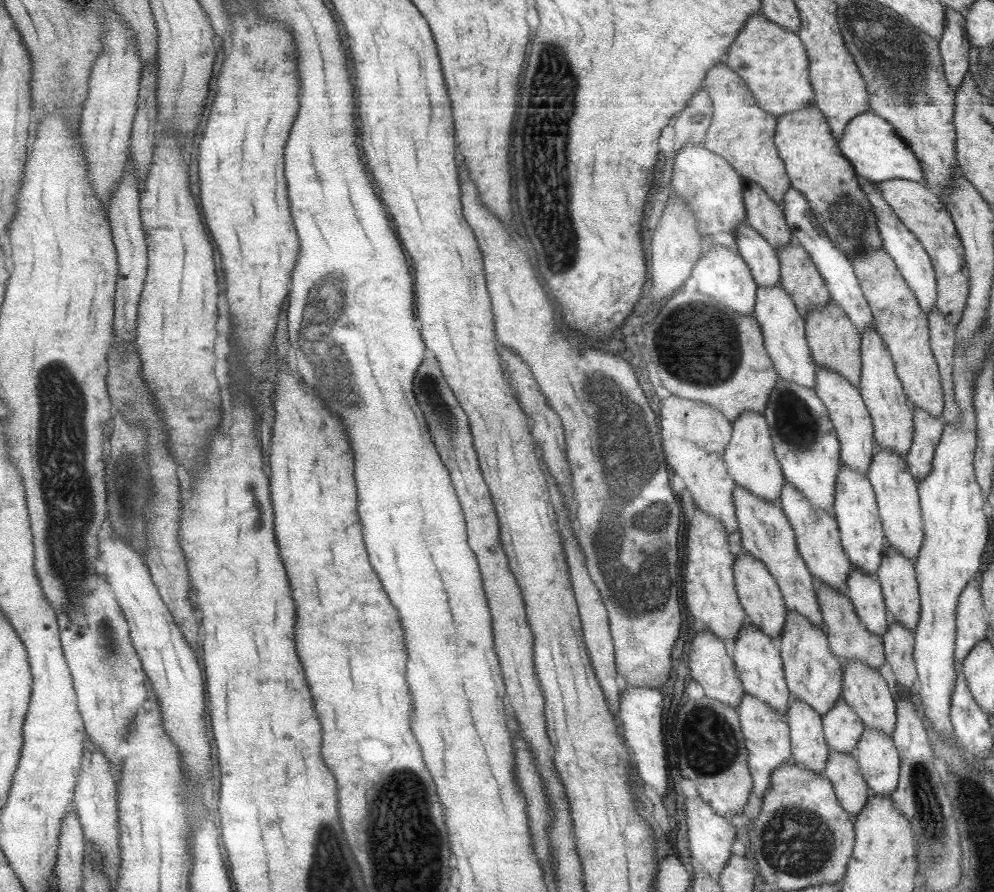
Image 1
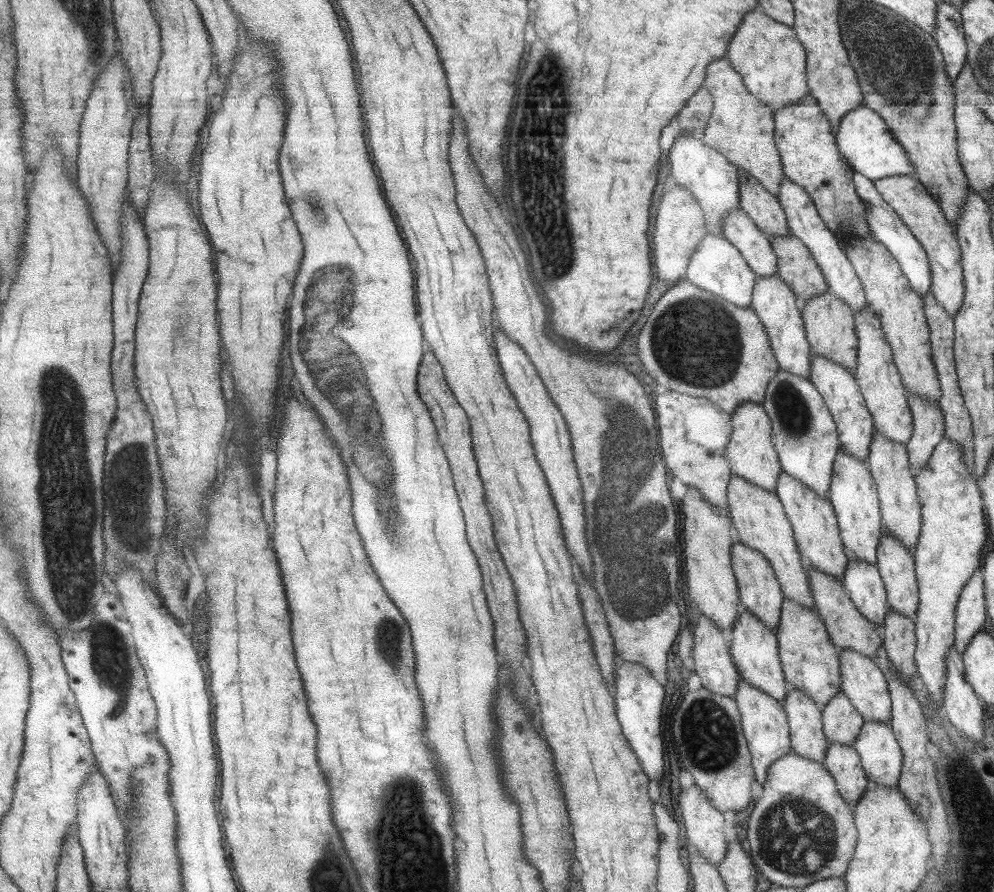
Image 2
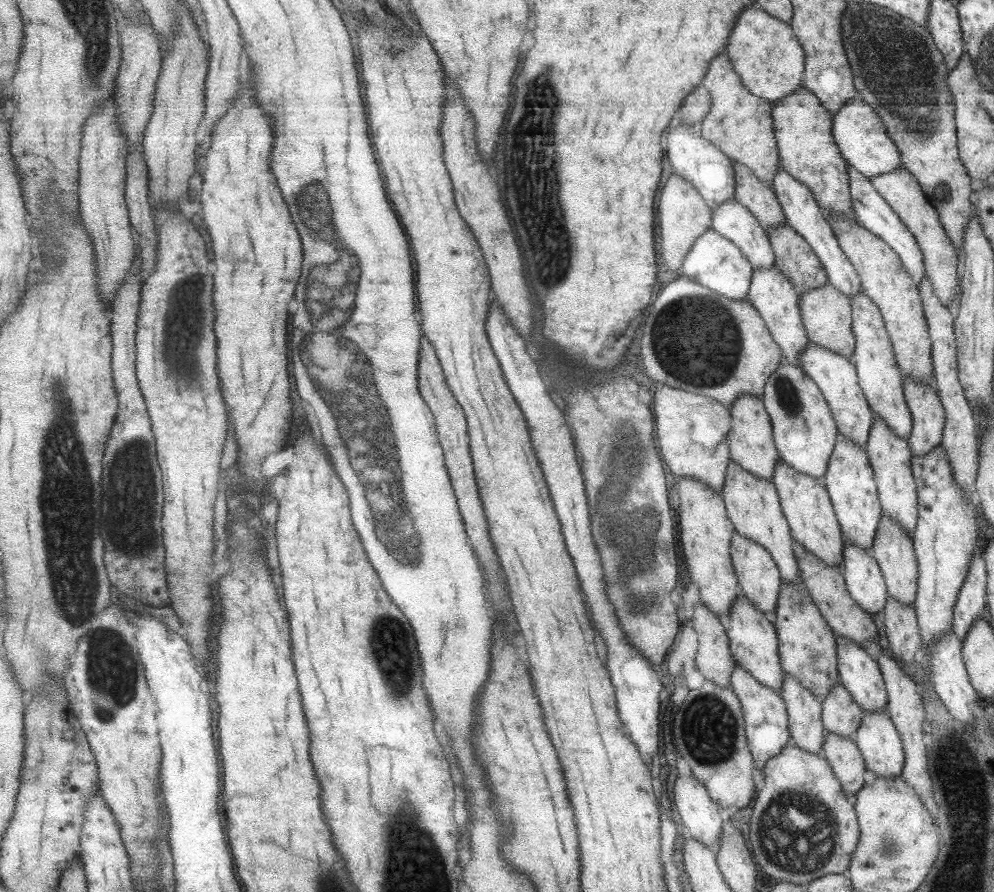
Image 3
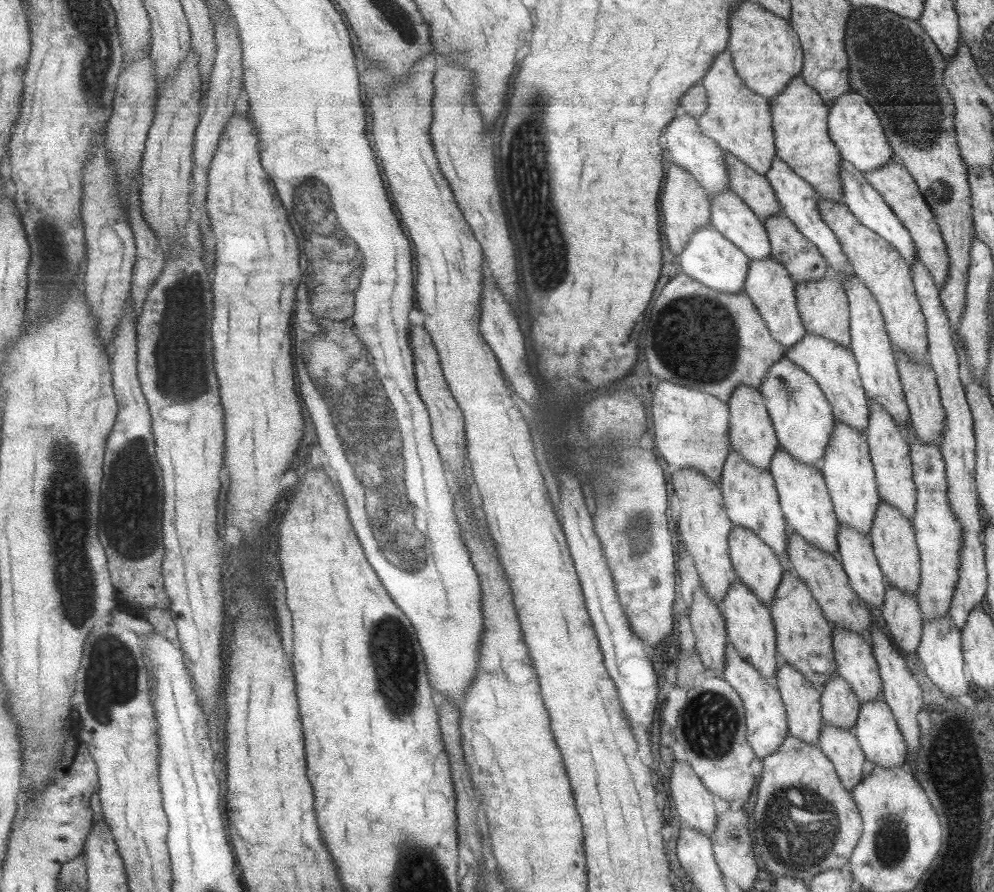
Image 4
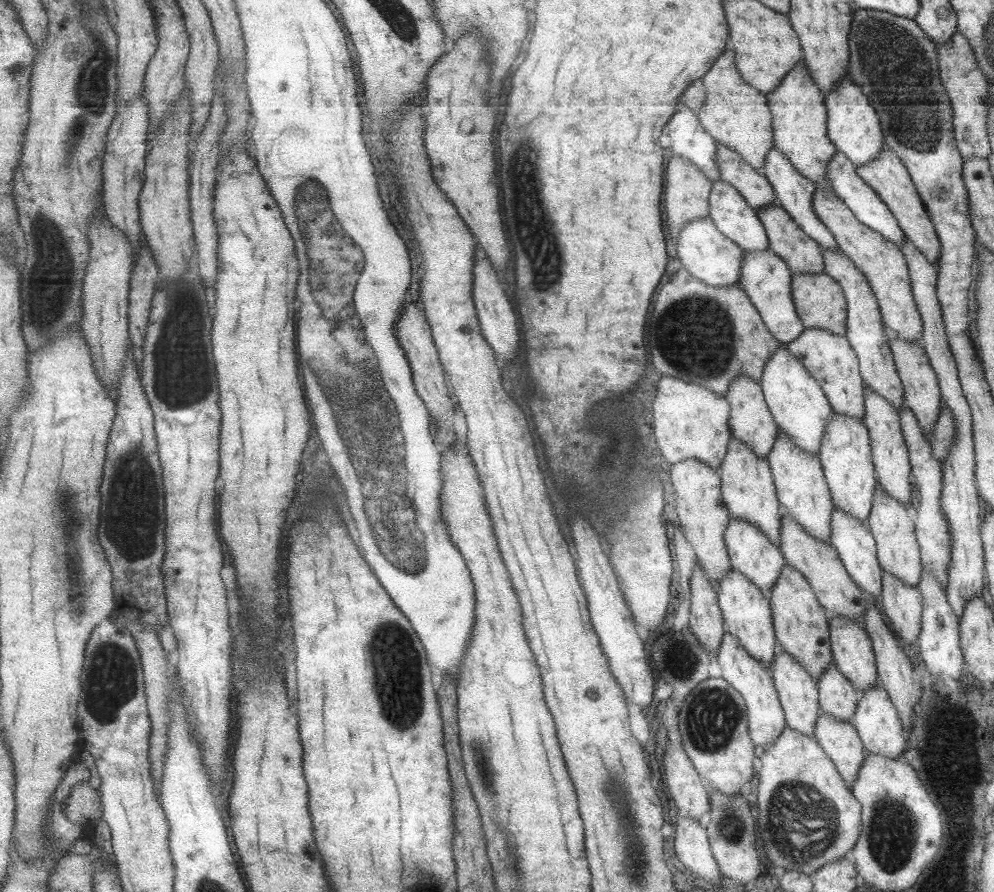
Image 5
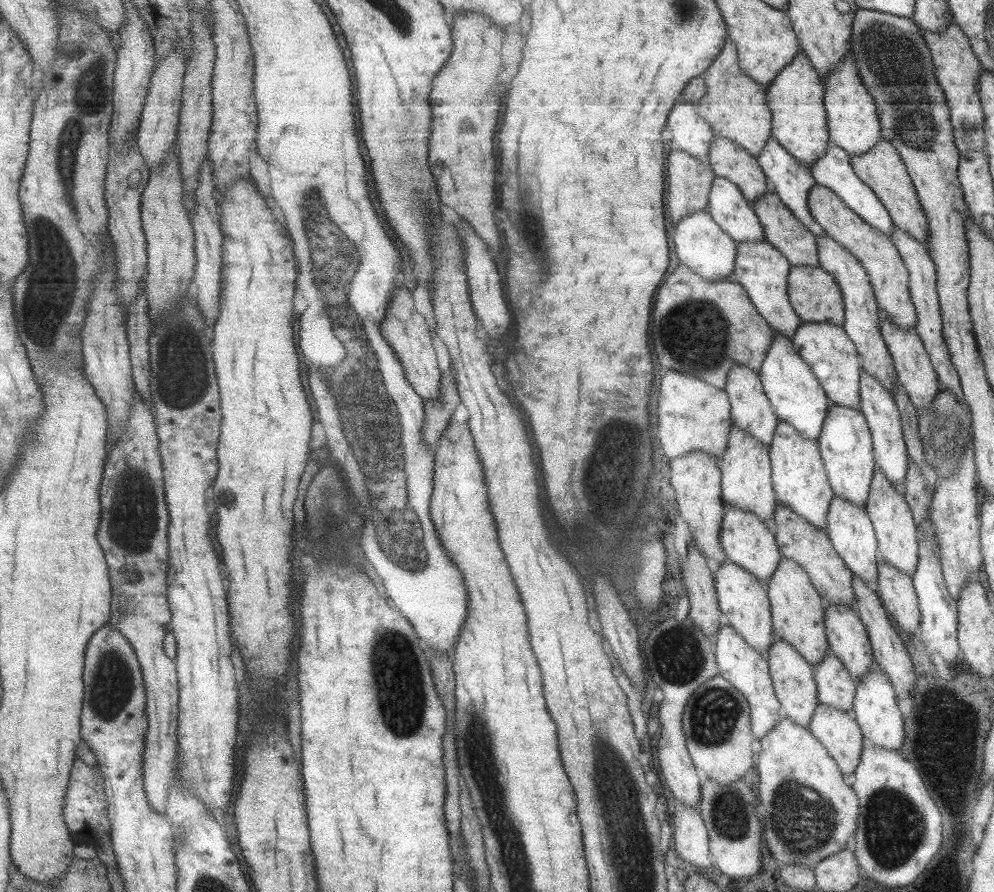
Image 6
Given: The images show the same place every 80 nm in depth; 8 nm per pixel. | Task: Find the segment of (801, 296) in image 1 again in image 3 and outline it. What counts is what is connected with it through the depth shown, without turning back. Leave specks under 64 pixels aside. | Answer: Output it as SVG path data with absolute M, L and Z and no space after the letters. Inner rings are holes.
M787 223L764 229L774 254L774 265L799 295L827 284L826 270L809 244Z

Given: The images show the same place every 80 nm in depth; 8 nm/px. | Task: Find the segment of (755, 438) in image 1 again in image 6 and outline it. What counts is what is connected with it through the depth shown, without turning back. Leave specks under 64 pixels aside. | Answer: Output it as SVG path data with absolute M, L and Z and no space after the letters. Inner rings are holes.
M733 365L726 374L726 383L722 388L728 396L730 402L730 415L733 426L741 428L750 434L753 438L761 441L761 444L767 445L771 442L778 418L765 396L760 383L757 371L743 365Z

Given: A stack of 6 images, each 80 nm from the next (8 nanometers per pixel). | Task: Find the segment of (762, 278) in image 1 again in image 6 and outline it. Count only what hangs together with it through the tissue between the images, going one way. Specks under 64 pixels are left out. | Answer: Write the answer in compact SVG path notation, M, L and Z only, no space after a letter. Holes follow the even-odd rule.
M715 177L708 194L707 212L737 244L760 241L764 230L746 198L725 178Z

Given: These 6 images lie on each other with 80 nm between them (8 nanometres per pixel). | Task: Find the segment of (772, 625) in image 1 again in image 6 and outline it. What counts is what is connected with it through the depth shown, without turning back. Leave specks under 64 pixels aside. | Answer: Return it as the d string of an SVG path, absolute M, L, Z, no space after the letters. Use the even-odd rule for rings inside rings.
M729 504L724 505L719 542L729 562L740 566L765 584L782 557L776 545L776 538L765 523L756 514Z

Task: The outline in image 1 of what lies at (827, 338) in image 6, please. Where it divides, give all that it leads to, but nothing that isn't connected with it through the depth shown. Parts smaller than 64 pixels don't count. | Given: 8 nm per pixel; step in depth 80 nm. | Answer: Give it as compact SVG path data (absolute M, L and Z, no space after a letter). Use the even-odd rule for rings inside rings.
M821 367L815 371L813 389L825 405L829 420L835 429L840 446L841 462L866 476L871 457L876 453L877 444L873 436L871 417L860 392L836 370Z

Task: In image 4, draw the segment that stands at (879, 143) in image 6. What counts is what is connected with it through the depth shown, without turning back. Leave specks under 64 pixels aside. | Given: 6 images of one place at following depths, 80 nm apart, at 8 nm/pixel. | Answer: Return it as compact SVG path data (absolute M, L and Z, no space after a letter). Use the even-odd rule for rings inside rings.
M897 158L889 160L887 164L883 164L883 166L877 168L877 170L865 172L863 177L866 179L866 182L881 195L886 206L889 206L889 209L895 214L895 217L903 225L903 228L907 230L913 241L914 249L916 250L916 258L919 259L923 263L923 266L929 271L931 278L935 281L937 292L941 292L948 269L948 256L945 243L935 222L935 217L933 217L933 213L931 213L931 208L927 206L913 178L907 173L907 170L899 163Z

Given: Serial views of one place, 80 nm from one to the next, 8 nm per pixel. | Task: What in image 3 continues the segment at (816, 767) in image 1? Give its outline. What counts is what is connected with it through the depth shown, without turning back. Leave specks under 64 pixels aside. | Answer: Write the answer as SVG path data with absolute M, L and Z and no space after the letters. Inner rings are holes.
M785 674L778 694L786 706L790 740L801 750L822 756L825 730L820 717L821 700Z

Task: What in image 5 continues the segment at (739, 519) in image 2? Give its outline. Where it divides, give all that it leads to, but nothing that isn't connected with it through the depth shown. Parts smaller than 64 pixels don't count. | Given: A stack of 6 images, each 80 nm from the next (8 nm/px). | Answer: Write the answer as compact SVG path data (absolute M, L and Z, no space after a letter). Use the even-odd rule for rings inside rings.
M731 437L726 446L725 456L717 468L722 503L731 517L751 522L761 530L769 542L778 546L781 515L785 514L776 497L775 485L766 458L758 457L744 442Z

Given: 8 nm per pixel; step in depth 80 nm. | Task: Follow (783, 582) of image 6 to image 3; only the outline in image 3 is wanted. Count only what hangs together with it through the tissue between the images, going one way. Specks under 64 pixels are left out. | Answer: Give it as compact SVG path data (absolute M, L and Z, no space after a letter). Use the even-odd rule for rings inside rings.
M781 583L771 617L778 641L781 669L788 677L797 679L813 697L822 700L840 682L837 672L836 636L829 629L812 598L793 583Z

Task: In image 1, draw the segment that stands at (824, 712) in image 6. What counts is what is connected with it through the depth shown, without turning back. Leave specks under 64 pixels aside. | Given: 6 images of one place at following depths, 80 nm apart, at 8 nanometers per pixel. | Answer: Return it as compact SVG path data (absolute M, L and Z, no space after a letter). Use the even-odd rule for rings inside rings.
M830 750L822 771L822 775L833 787L837 802L852 818L863 808L868 787L855 759L849 753Z

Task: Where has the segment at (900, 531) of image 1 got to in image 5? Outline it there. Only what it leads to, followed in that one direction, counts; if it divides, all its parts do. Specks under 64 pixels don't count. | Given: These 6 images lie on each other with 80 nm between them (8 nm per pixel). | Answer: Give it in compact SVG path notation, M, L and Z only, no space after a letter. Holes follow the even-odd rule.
M864 384L864 415L862 424L867 428L871 445L871 456L877 484L882 486L890 497L910 506L910 488L912 485L908 450L900 429L900 418L894 406L880 394L873 392Z

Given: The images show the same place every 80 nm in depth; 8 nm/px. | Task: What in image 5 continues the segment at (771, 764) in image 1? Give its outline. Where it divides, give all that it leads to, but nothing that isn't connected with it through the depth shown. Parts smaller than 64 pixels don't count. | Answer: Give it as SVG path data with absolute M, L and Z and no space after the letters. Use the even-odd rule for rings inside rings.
M727 632L721 640L721 644L719 644L715 660L721 668L720 677L725 682L728 682L729 686L732 686L741 698L743 698L748 718L749 738L752 740L754 746L757 745L764 749L764 746L770 745L777 738L781 729L786 726L784 712L779 703L779 697L777 697L770 671L761 668L761 664L757 664L757 660L751 658L745 652L745 649L739 646L739 642Z

